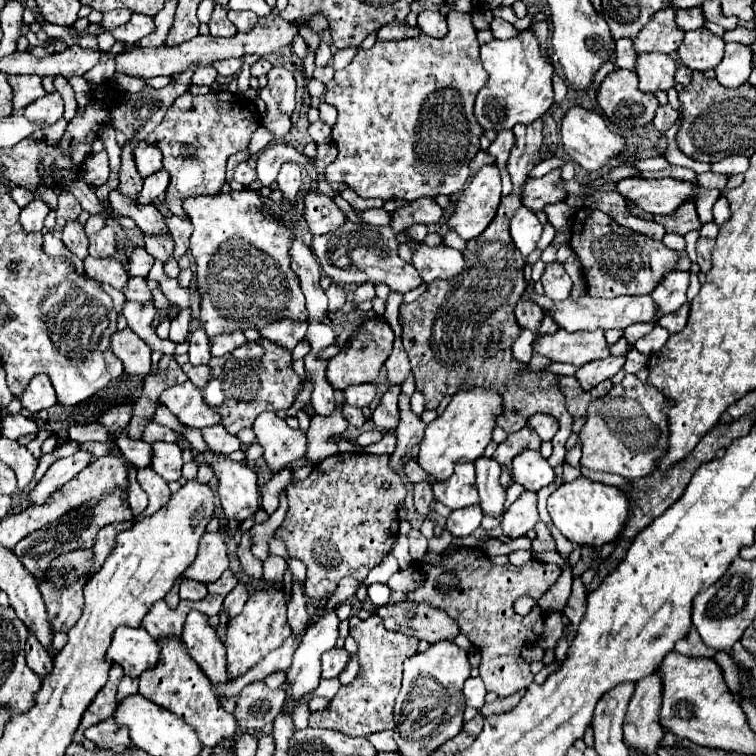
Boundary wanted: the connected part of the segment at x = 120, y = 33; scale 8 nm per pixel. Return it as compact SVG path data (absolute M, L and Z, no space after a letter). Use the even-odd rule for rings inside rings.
M134 13L126 25L120 25L118 29L110 31L116 41L122 41L124 45L136 45L142 37L150 35L154 31L154 19L152 17L142 17Z

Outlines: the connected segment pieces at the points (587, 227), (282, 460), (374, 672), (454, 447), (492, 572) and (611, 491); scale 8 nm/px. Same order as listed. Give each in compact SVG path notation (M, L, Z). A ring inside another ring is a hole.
M582 207L576 211L574 215L574 223L572 223L572 251L578 255L580 263L582 263L582 273L584 273L584 281L586 281L586 291L592 297L620 297L624 293L628 295L650 295L654 291L654 287L662 281L662 277L674 269L676 261L678 261L678 253L668 249L662 241L654 241L646 235L640 233L632 233L630 229L618 225L614 219L610 219L606 213L596 211L596 209L588 209Z
M272 411L260 413L252 429L272 473L290 461L298 461L306 453L306 435L300 429L290 429L286 421Z
M350 617L350 637L358 643L358 659L360 659L360 673L354 683L340 687L334 695L326 711L310 715L310 727L334 729L350 737L368 737L370 733L394 729L392 707L394 699L400 691L402 681L402 663L406 657L416 655L418 639L408 637L402 633L386 631L380 617L368 617L360 621L358 617Z
M474 387L468 391L460 391L452 397L442 417L436 417L426 427L426 437L420 443L418 465L432 475L436 481L446 481L452 475L454 465L464 461L476 461L488 443L492 441L492 431L496 427L496 419L504 413L504 401L496 391Z
M460 547L452 555L428 551L422 559L416 561L416 567L424 573L424 583L418 589L406 593L404 599L436 605L438 609L444 609L460 625L462 633L482 655L480 677L488 691L494 691L500 697L508 697L518 689L526 689L534 681L534 675L530 673L528 663L520 657L520 651L524 645L534 645L540 639L544 631L546 613L536 605L530 615L520 617L514 613L512 605L522 595L530 595L538 601L556 583L562 569L554 563L542 563L536 559L520 567L516 565L500 567L494 565L484 555L484 551L470 547ZM446 569L460 579L460 587L450 593L440 593L436 589L436 577Z
M578 477L572 483L562 483L548 497L548 513L552 523L560 529L560 533L570 539L574 545L590 545L594 549L610 543L622 531L628 517L628 499L618 487L610 487L604 483L590 481L586 477Z

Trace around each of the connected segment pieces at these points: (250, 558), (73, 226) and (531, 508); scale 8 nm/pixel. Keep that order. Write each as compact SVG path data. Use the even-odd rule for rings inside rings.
M244 531L242 533L242 539L240 539L240 545L238 545L238 559L240 559L240 565L244 567L244 571L254 577L254 579L260 579L262 577L262 561L256 559L250 551L252 543L250 543L250 533Z
M68 221L64 231L62 231L62 241L64 245L80 259L84 259L88 255L88 237L84 231L84 223L76 221Z
M524 491L508 509L502 519L502 529L510 539L518 539L526 535L538 523L538 509L536 509L536 493Z

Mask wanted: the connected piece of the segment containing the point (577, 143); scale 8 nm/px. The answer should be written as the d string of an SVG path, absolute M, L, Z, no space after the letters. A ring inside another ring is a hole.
M574 105L566 111L562 125L560 125L560 137L562 137L562 147L564 147L566 155L572 161L580 163L590 173L606 167L608 159L616 157L624 149L624 139L608 129L608 125L606 125L606 121L602 119L600 113L588 111L588 109L578 107L578 105Z

